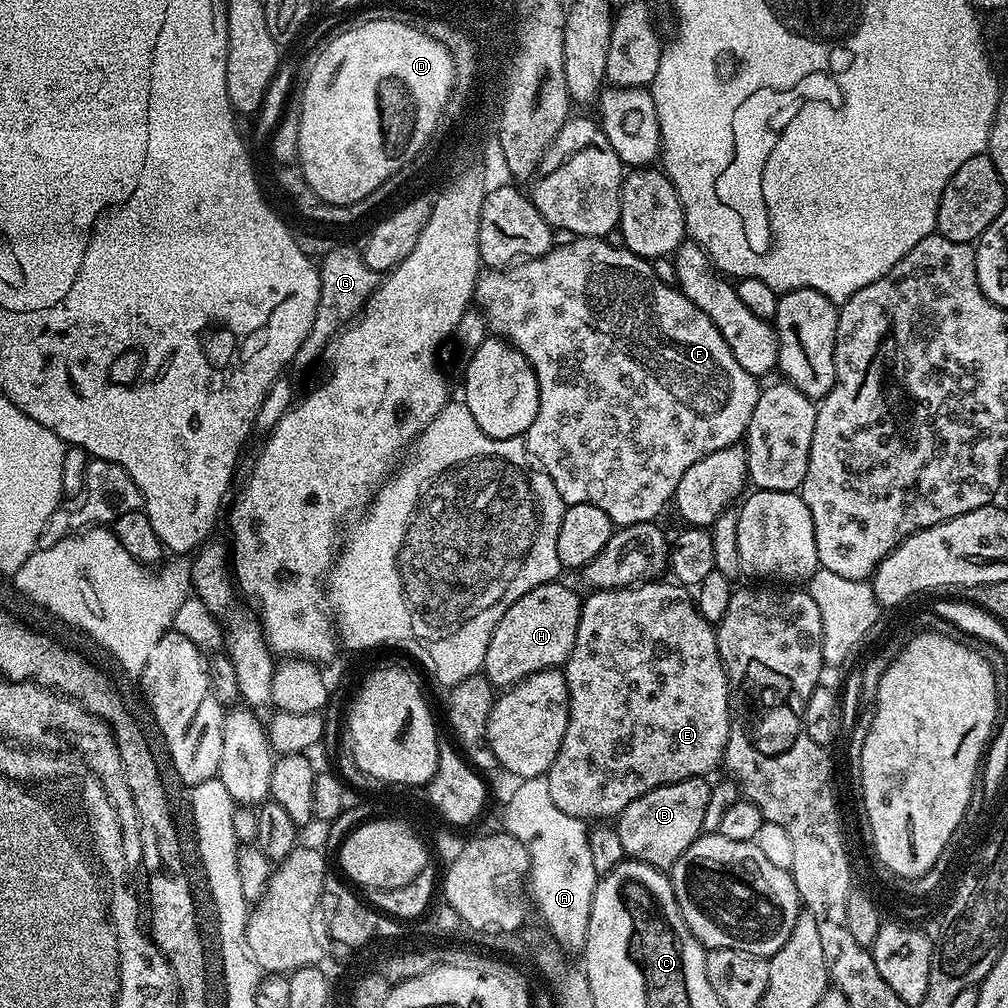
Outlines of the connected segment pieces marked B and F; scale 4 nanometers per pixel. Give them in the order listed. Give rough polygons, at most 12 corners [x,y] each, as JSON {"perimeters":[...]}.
{"perimeters":[[[695,776],[642,794],[614,827],[625,857],[671,869],[704,832]],[[577,236],[476,282],[565,505],[650,524],[762,388]]]}

